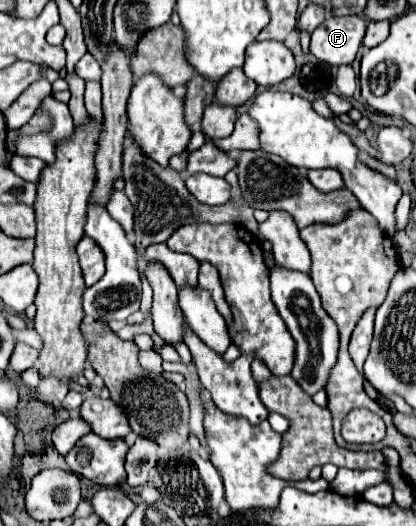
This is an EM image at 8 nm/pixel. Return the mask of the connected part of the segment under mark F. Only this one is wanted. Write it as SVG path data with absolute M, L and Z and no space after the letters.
M328 16L310 40L310 52L332 66L352 64L362 38L366 34L366 20L360 16Z

